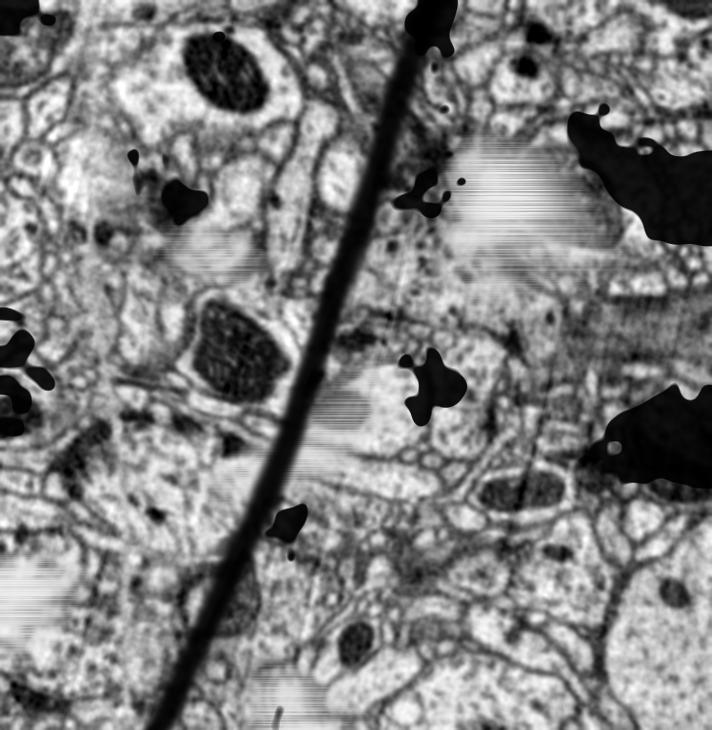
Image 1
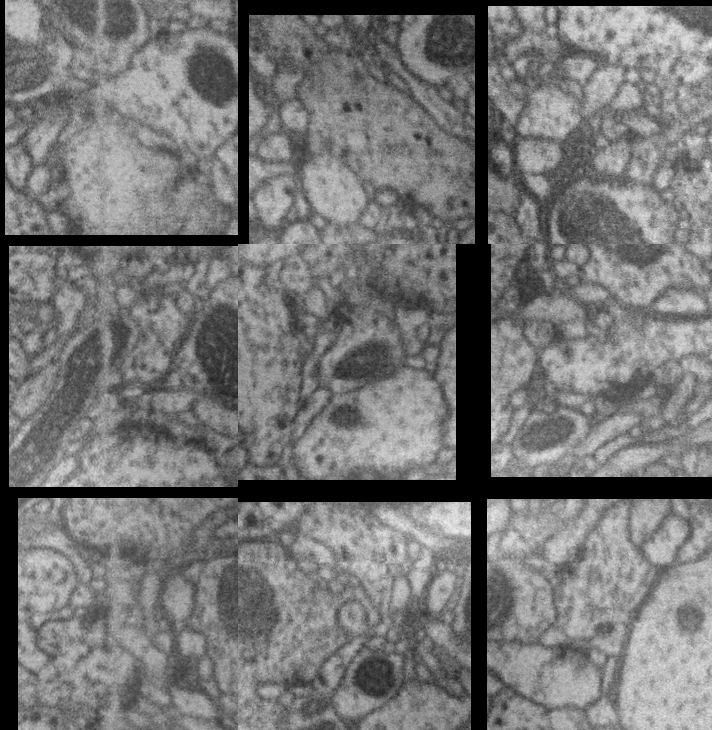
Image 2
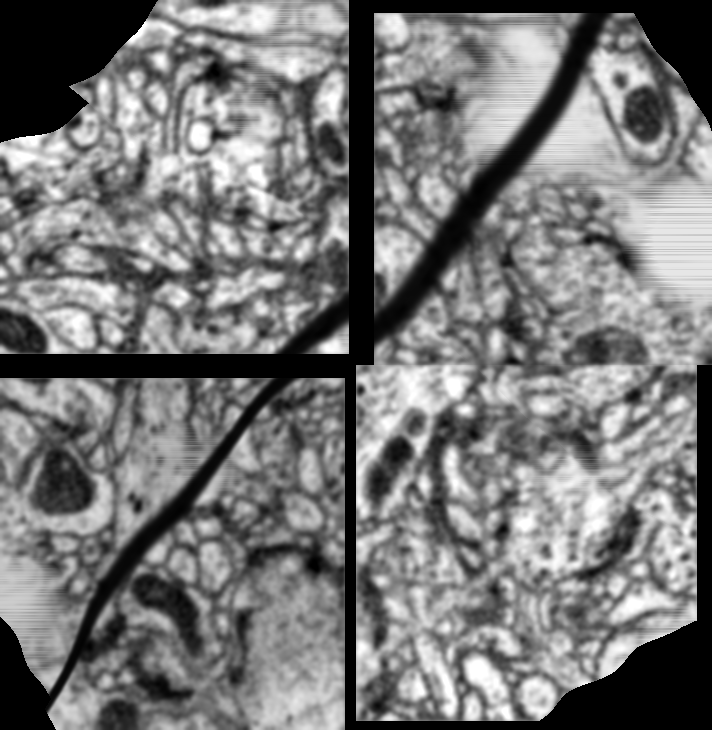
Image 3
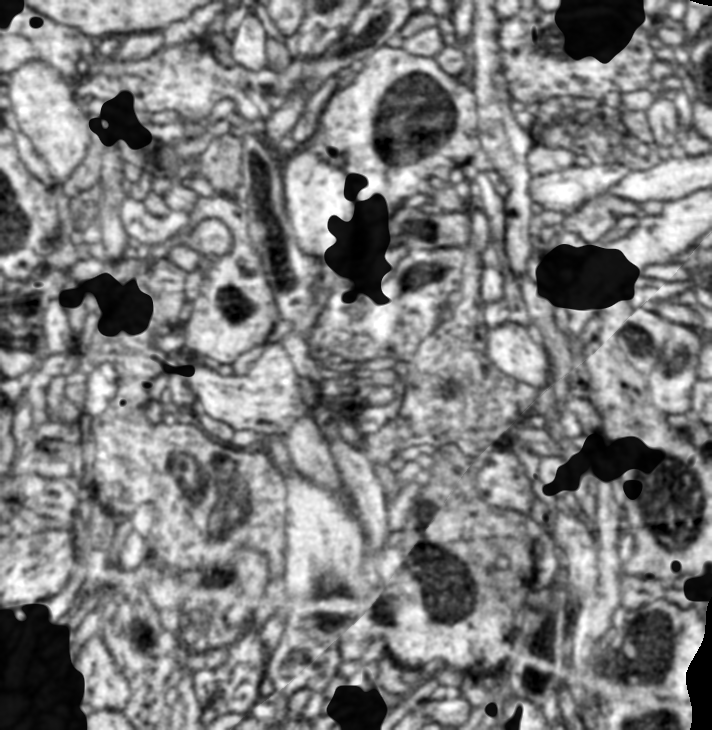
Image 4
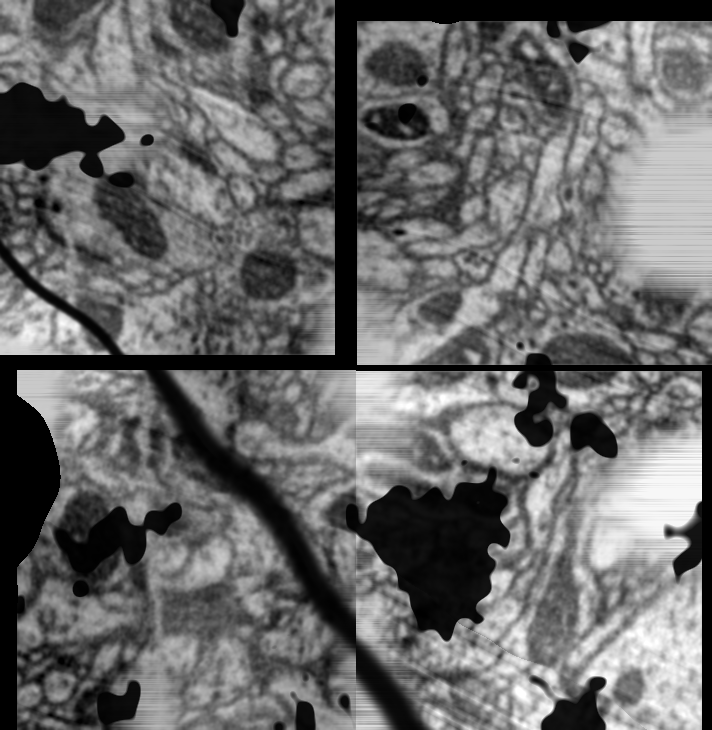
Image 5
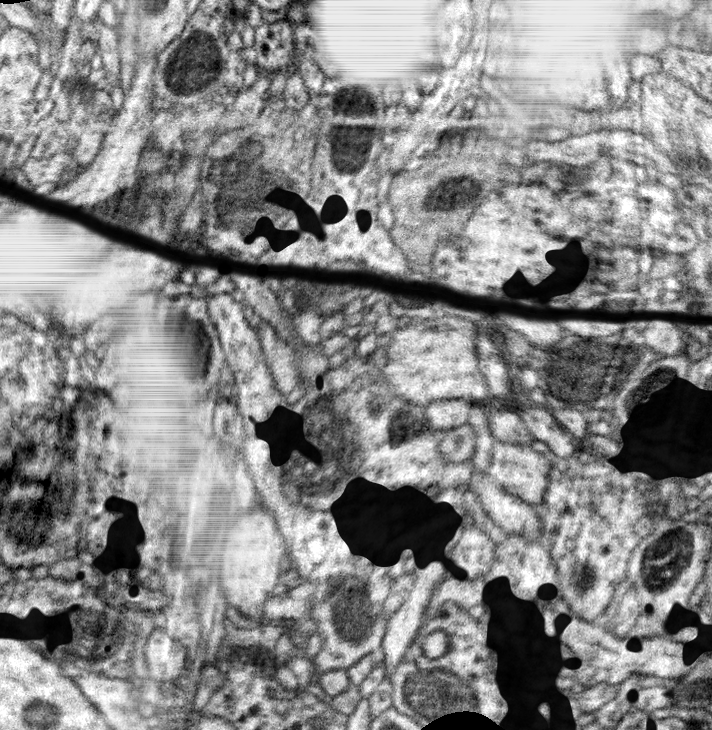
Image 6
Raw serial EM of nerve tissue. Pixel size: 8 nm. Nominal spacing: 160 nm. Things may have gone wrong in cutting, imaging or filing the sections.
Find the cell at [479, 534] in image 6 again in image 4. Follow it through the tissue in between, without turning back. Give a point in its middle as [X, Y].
[541, 157]

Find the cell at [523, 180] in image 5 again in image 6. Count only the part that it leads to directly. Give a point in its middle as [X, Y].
[526, 475]

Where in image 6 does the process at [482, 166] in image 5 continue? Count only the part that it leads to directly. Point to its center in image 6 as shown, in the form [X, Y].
[542, 425]

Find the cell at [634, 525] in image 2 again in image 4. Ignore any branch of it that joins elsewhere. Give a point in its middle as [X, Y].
[285, 7]

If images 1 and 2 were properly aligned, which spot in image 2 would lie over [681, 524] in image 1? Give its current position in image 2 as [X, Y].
[703, 528]

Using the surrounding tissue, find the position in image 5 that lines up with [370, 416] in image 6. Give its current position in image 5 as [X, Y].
[434, 333]

